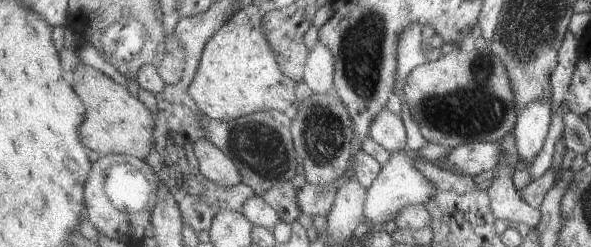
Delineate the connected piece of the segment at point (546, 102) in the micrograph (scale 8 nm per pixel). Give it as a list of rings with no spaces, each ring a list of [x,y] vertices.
[[[552,94],[549,98],[539,98],[529,102],[520,110],[515,128],[516,148],[520,159],[534,161],[549,134],[553,120]]]

